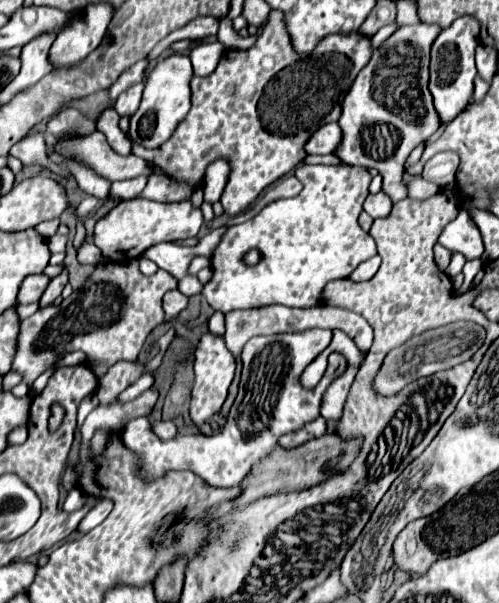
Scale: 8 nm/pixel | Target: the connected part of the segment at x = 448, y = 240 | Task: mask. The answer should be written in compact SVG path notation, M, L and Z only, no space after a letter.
M463 210L457 214L457 218L453 222L449 222L445 226L443 234L439 236L439 244L453 252L461 252L467 260L481 258L481 254L483 254L481 232L471 222L467 212L463 212Z

